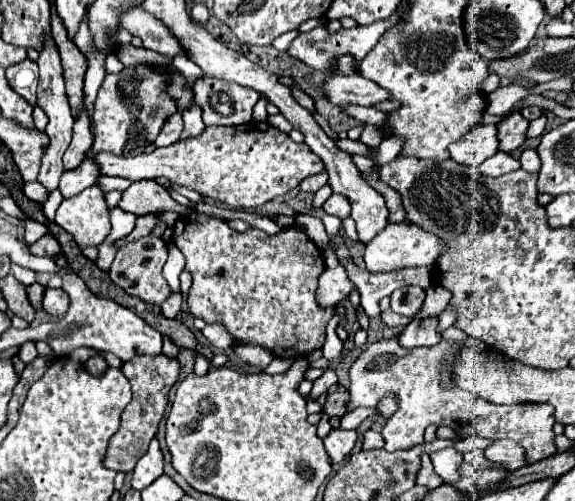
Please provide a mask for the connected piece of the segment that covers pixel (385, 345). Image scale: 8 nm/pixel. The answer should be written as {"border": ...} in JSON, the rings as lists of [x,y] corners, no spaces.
{"border":[[[397,338],[369,344],[349,370],[351,384],[349,384],[347,414],[359,406],[375,406],[385,394],[397,394],[399,410],[397,414],[389,418],[387,426],[381,432],[385,438],[385,450],[389,452],[419,446],[423,444],[423,432],[429,424],[437,424],[437,426],[445,424],[445,426],[451,426],[457,435],[468,436],[468,429],[472,433],[475,432],[477,436],[491,438],[491,440],[511,438],[525,448],[525,458],[529,464],[557,454],[555,432],[553,432],[555,416],[549,404],[495,406],[491,402],[485,402],[483,398],[469,394],[467,390],[455,384],[451,386],[451,390],[441,388],[439,364],[443,358],[447,360],[445,370],[449,378],[453,378],[451,366],[455,362],[457,350],[453,354],[449,354],[449,350],[451,350],[451,344],[447,340],[441,340],[439,344],[431,348],[413,348],[413,350],[401,348]]]}

